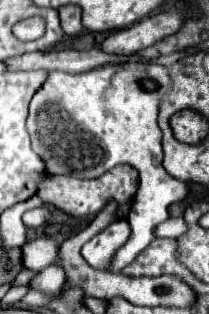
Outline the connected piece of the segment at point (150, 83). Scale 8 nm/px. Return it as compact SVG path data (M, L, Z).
M127 63L105 65L85 73L51 71L43 87L31 99L27 129L31 135L33 151L41 155L49 175L99 177L107 169L113 169L121 163L129 163L139 171L141 187L137 189L137 209L131 209L127 217L129 223L119 219L81 247L83 259L95 269L107 267L109 259L113 259L107 271L123 273L123 269L129 267L157 239L155 229L165 219L169 219L169 205L185 199L187 195L187 183L173 179L163 169L157 109L161 97L167 91L167 67Z

